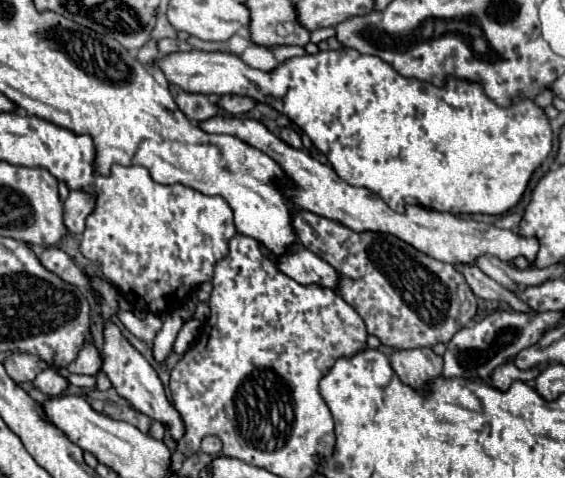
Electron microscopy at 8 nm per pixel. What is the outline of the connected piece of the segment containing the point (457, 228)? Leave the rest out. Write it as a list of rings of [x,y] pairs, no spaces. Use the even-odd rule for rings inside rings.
[[[211,117],[199,127],[205,133],[225,133],[239,137],[251,147],[257,147],[259,151],[267,153],[271,159],[277,161],[277,165],[285,171],[285,175],[293,181],[293,189],[289,189],[285,195],[295,203],[295,207],[311,211],[319,217],[327,217],[331,221],[337,221],[357,233],[365,231],[375,231],[375,233],[389,233],[399,237],[401,241],[413,245],[417,251],[445,261],[457,269],[463,265],[475,265],[475,259],[479,255],[493,255],[503,263],[513,263],[517,257],[525,257],[529,265],[535,263],[537,251],[539,251],[539,241],[535,237],[523,237],[517,231],[509,229],[499,229],[495,225],[487,223],[477,223],[473,219],[461,219],[449,213],[439,213],[439,211],[429,211],[423,207],[409,207],[405,213],[395,213],[379,195],[371,193],[365,187],[355,187],[343,181],[331,165],[323,165],[311,155],[307,155],[301,149],[293,149],[285,141],[281,141],[277,135],[273,135],[263,123],[255,119],[239,119],[239,117]]]

